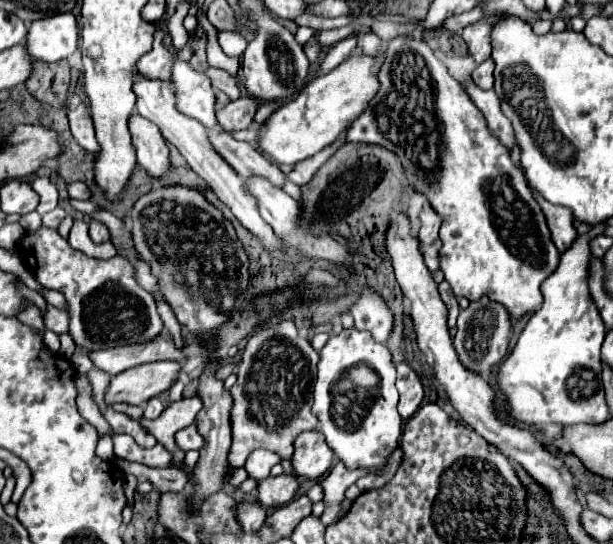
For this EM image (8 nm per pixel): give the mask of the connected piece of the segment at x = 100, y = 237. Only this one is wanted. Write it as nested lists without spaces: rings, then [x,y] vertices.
[[[91,219],[91,223],[89,223],[89,237],[93,243],[105,243],[111,239],[107,225],[97,221],[97,219]]]

